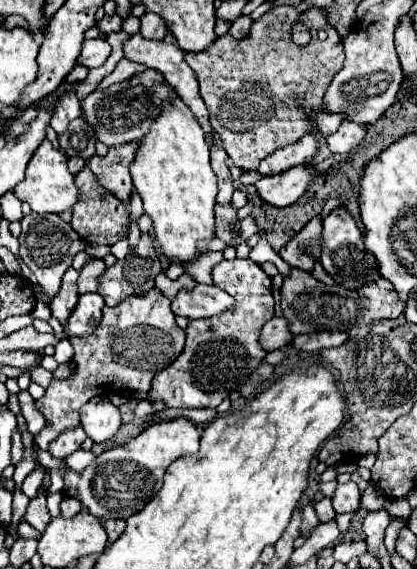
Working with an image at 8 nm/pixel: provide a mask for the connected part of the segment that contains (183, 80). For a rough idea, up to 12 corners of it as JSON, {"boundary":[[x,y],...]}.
{"boundary":[[140,33],[122,43],[124,57],[152,67],[198,117],[206,137],[208,111],[196,75],[174,43]]}

